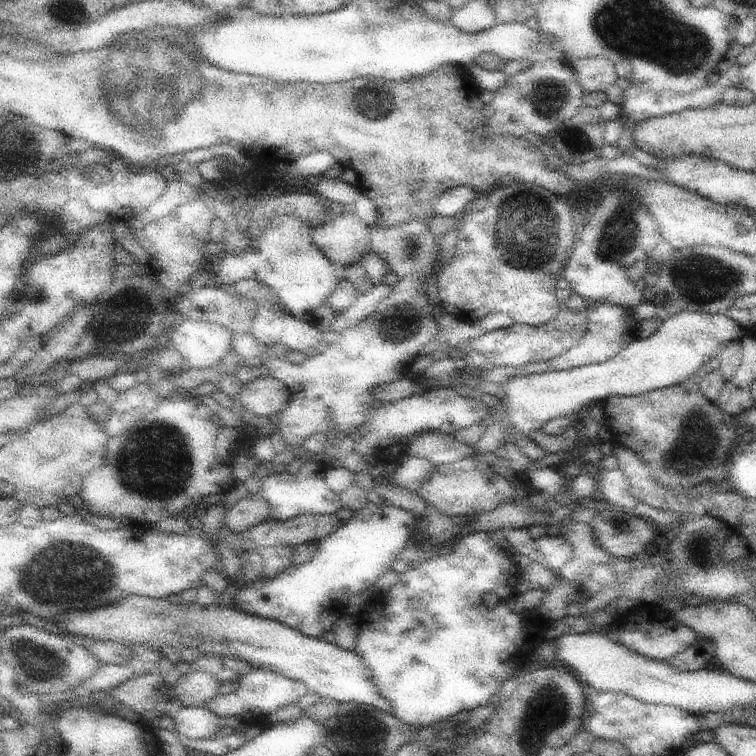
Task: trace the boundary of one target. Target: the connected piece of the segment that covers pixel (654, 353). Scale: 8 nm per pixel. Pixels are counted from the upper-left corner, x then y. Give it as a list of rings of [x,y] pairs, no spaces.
[[[682,311],[665,320],[652,336],[632,341],[622,352],[603,363],[512,377],[503,386],[507,399],[505,408],[511,424],[531,438],[535,430],[542,429],[552,419],[576,413],[593,400],[602,403],[610,395],[641,395],[682,384],[746,333],[726,314]]]

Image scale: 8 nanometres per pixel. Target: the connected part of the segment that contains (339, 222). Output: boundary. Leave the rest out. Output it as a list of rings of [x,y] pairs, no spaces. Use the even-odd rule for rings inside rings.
[[[350,210],[326,224],[316,224],[313,239],[317,247],[340,266],[356,264],[366,253],[372,252],[371,228]]]

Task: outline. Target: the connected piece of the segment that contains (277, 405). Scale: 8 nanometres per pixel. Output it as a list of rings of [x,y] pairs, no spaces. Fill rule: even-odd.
[[[260,377],[243,386],[238,406],[256,416],[276,418],[288,408],[290,395],[289,388],[277,377]]]

